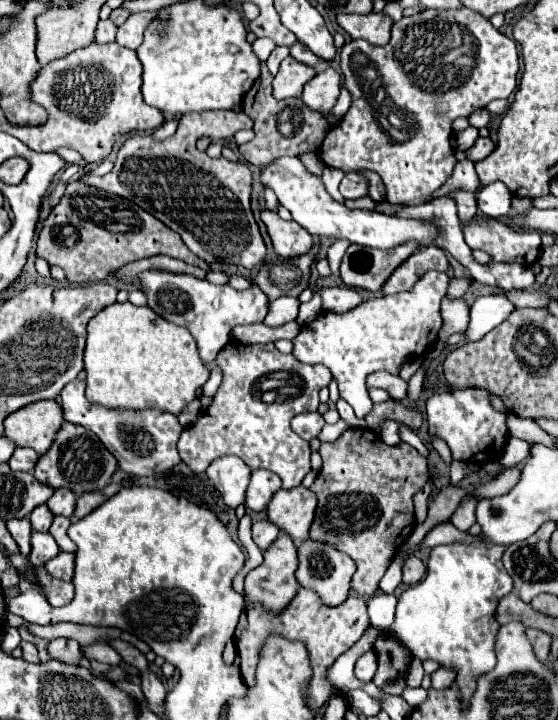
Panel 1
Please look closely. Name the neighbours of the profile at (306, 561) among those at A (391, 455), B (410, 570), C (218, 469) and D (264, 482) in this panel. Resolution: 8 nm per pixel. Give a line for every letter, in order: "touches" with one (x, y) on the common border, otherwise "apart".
A: touches (344, 553)
B: apart
C: apart
D: apart

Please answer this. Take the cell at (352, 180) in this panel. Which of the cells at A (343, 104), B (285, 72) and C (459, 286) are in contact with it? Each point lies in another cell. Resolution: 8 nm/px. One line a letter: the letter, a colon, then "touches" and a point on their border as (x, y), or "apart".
A: apart
B: apart
C: apart

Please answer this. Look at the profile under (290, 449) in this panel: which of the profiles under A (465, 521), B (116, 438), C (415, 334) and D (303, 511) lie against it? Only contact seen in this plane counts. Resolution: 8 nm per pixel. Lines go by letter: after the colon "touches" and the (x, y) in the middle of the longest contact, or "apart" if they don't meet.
A: apart
B: touches (177, 447)
C: touches (313, 364)
D: touches (291, 487)

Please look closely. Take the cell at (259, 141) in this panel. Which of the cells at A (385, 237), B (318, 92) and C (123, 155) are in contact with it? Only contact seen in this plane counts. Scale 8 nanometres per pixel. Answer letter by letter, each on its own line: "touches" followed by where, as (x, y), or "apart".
A: touches (278, 158)
B: touches (312, 109)
C: touches (248, 117)

